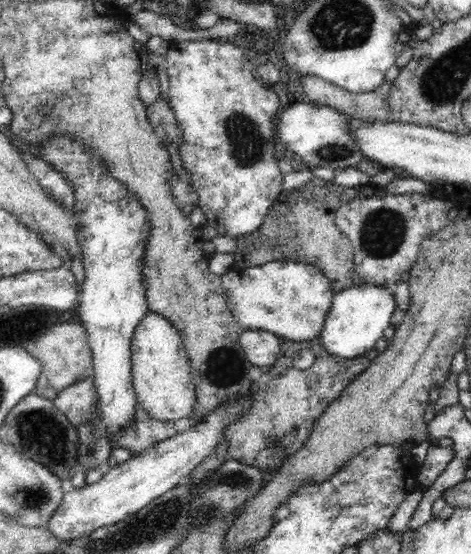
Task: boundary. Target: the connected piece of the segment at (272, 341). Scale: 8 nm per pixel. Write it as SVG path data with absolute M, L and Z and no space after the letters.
M245 329L239 335L246 359L260 369L271 366L278 359L281 340L276 334L260 329Z

